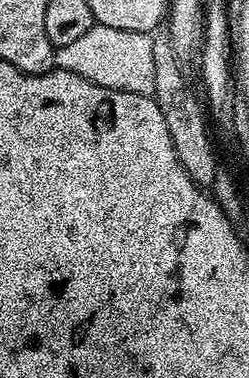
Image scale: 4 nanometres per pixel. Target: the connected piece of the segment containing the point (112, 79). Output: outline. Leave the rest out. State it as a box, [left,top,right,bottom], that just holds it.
[53,23,155,97]

